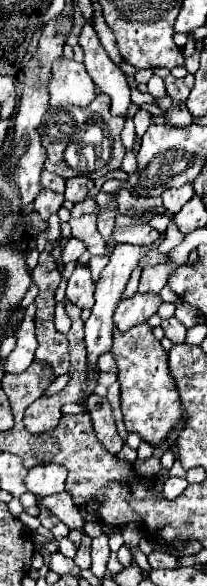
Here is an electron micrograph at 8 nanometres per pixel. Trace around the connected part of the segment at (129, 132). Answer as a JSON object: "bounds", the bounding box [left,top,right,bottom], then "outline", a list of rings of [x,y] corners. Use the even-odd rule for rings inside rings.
{"bounds":[121,119,135,151],"outline":[[[126,119],[124,128],[121,132],[121,141],[126,151],[133,148],[135,143],[135,126],[132,119]]]}

